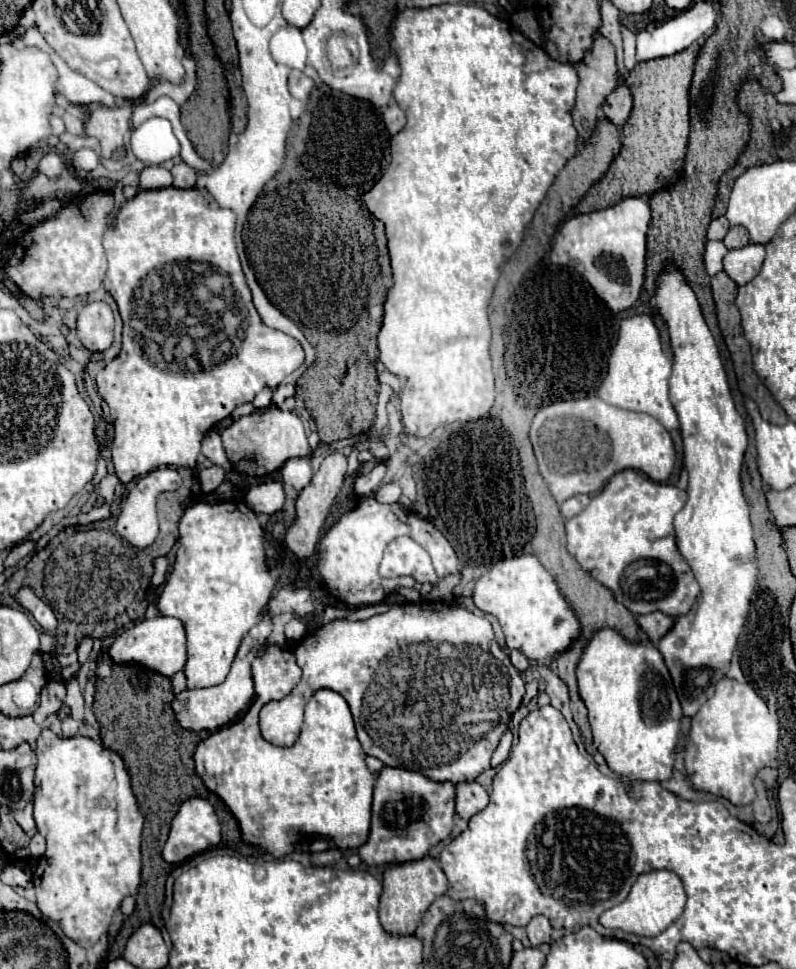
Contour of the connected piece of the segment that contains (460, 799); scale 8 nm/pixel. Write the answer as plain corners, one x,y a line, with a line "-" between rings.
460,782
456,786
456,812
460,818
472,818
476,812
484,810
488,804
488,794
478,782

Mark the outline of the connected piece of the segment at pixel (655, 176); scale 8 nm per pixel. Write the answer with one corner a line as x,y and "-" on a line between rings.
694,44
670,58
638,62
628,74
626,84
632,92
634,106
622,128
622,148
608,172
578,202
578,212
604,210
626,196
648,196
656,192
670,174
682,168
688,144
688,88
698,50
700,46

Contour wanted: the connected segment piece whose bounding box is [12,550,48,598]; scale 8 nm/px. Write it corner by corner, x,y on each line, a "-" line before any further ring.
40,550
32,556
32,560
22,568
18,570
12,580
16,580
18,588
20,586
28,586
36,592
36,596
44,598
42,594
42,572
44,572
44,564
46,564
46,558
48,558
48,552
46,550

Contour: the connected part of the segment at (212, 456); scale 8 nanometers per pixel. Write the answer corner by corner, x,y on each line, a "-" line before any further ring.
210,430
207,432
202,441
202,454
214,462
216,466
222,466
226,472
230,472
230,462
226,458
226,453
222,446
221,436
215,431

